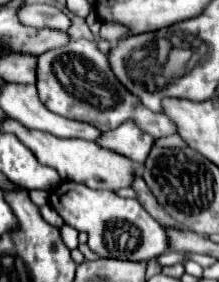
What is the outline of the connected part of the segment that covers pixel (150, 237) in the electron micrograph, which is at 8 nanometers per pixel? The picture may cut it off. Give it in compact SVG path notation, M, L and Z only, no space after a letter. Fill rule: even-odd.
M61 182L57 188L53 188L49 204L65 220L65 224L89 234L87 246L99 258L149 262L169 250L167 232L149 216L141 204L137 204L137 200L121 198L113 192L97 192L77 182Z

